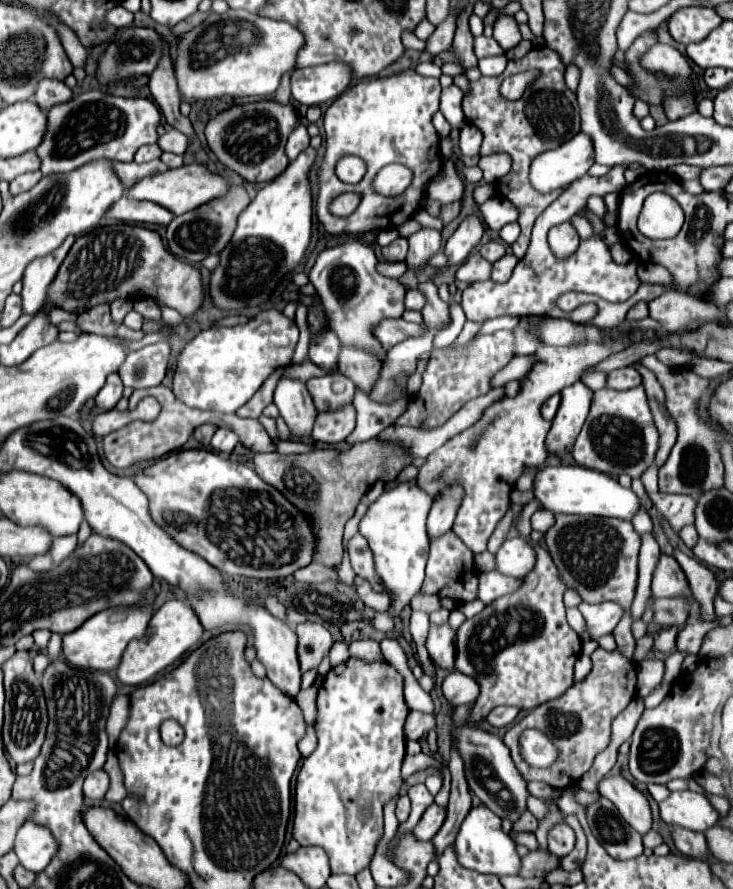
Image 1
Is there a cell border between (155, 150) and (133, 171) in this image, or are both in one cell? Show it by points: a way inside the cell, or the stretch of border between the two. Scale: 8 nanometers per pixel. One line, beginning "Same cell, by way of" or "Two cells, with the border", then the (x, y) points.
Two cells, with the border (134, 160), (134, 162), (141, 164), (148, 163), (149, 161), (154, 161), (155, 159), (161, 158)

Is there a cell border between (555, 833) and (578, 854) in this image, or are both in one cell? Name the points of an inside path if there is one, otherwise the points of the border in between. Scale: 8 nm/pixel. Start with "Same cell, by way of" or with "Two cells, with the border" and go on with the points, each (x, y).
Two cells, with the border (558, 858), (569, 855), (575, 848), (575, 832), (566, 822)

